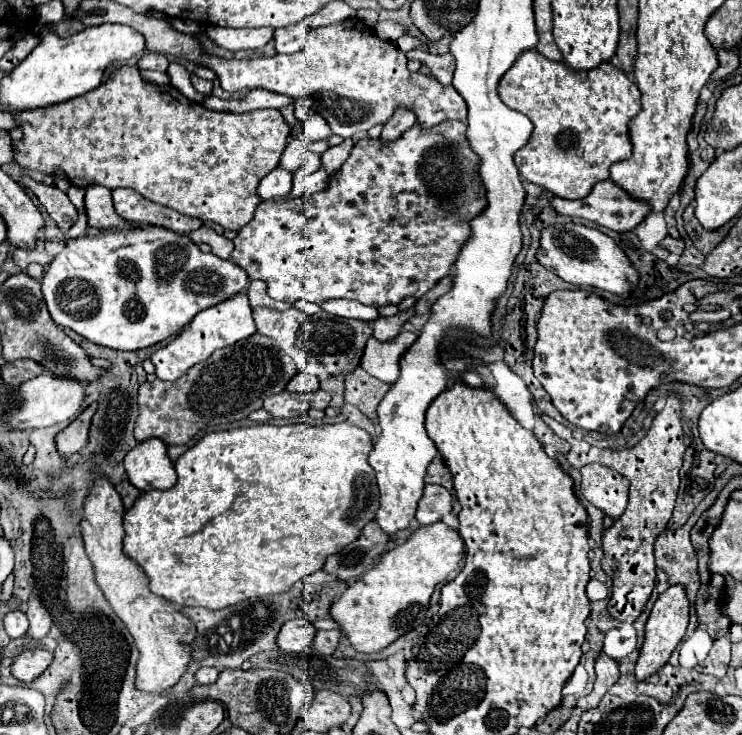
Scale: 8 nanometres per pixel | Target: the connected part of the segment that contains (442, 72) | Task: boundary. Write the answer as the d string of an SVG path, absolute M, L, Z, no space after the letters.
M412 49L406 53L408 59L418 59L420 63L424 63L432 77L438 79L442 85L450 85L452 83L452 55L444 53L444 55L432 55L428 51L422 49Z

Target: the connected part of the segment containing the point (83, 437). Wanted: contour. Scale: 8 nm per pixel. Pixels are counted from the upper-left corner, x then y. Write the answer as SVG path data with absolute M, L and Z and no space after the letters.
M92 403L64 431L60 431L60 435L56 437L56 445L58 445L58 451L62 451L62 455L70 457L72 453L78 453L88 443L90 421L96 409L98 409L98 403Z

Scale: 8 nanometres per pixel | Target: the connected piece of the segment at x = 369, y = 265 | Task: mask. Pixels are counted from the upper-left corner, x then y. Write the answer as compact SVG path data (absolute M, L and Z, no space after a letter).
M444 121L432 129L420 129L414 125L400 139L392 143L380 143L376 139L362 139L352 147L352 153L346 159L346 163L328 179L328 187L324 191L314 193L310 197L298 197L292 201L284 201L284 203L262 201L254 213L254 219L248 225L244 225L238 231L236 239L232 241L234 243L232 261L238 263L248 273L250 279L266 281L268 295L272 299L280 299L288 303L296 303L298 299L306 299L312 303L324 303L328 299L354 299L364 305L384 307L384 305L398 305L404 297L420 299L442 277L450 275L452 259L456 259L456 251L460 243L464 243L464 239L468 239L470 235L468 219L472 219L472 215L478 215L484 209L484 203L486 203L484 187L480 183L480 177L476 175L476 165L478 165L478 159L474 151L470 149L470 143L466 139L466 123L462 121Z

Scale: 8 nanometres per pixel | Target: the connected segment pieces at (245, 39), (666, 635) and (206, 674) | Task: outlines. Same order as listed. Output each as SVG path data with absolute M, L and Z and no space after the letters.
M208 25L204 29L204 35L208 39L212 39L216 45L224 47L224 49L238 51L238 49L258 49L258 47L264 47L272 39L274 29L272 27L226 29L226 27L218 27L218 25Z
M670 585L654 603L650 617L646 621L646 635L644 635L644 643L636 661L636 679L638 681L646 681L648 677L652 677L654 673L658 673L658 669L664 667L664 663L670 659L672 651L676 649L676 645L682 641L682 637L686 635L686 625L688 625L688 599L684 595L682 587Z
M200 667L198 671L196 671L196 681L200 683L200 685L206 685L206 683L214 683L216 679L218 679L218 669L216 667Z

